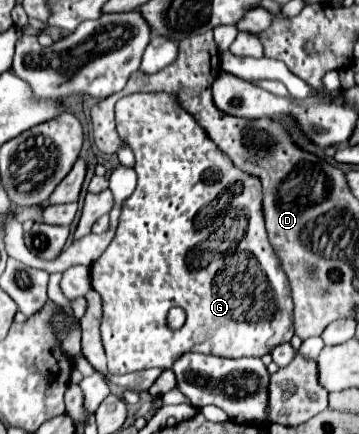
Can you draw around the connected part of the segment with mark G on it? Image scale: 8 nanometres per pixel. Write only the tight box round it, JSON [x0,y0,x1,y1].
[90,93,294,373]

